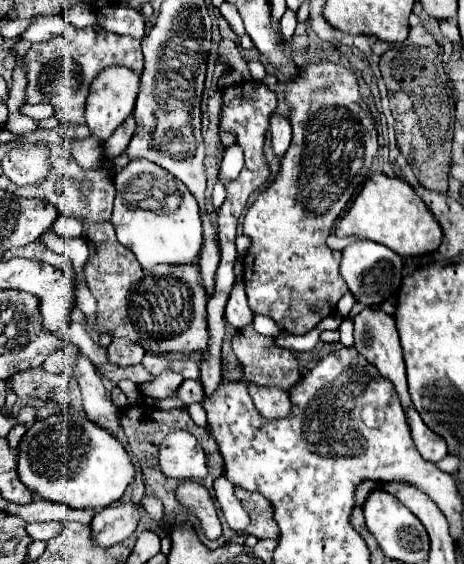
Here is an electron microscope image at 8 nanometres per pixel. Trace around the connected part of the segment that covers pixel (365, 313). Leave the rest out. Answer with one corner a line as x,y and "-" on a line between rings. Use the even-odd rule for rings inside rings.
367,306
365,310
361,310
355,318
355,348
385,376
395,384
395,390
399,394
401,406
407,408
409,400
409,392
407,392
407,378
405,378
405,364
403,364
403,354
401,354
401,346
399,346
399,334
395,328
395,318
385,314
381,308
371,308

